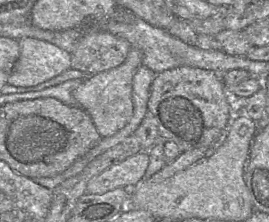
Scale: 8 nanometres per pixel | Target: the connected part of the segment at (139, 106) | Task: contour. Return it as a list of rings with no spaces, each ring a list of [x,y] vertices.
[[[142,64],[136,70],[132,80],[133,115],[122,129],[112,136],[102,137],[96,146],[56,176],[30,179],[49,190],[53,190],[63,181],[80,173],[95,157],[131,136],[148,114],[150,89],[157,74]]]

